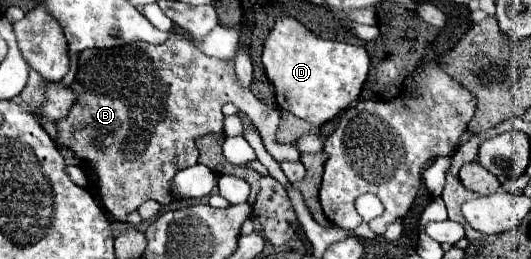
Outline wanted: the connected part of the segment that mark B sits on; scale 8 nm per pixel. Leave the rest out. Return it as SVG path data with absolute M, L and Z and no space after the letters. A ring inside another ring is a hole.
M180 35L170 37L164 45L136 43L102 51L86 49L80 53L80 69L72 89L78 99L70 115L56 123L58 145L72 149L94 169L106 211L122 223L144 201L160 201L162 205L174 201L174 175L198 161L194 139L222 131L220 109L228 101L250 115L260 129L266 151L276 161L300 159L296 147L276 143L280 111L242 89L230 61L204 55ZM136 87L140 87L140 123L132 115Z

